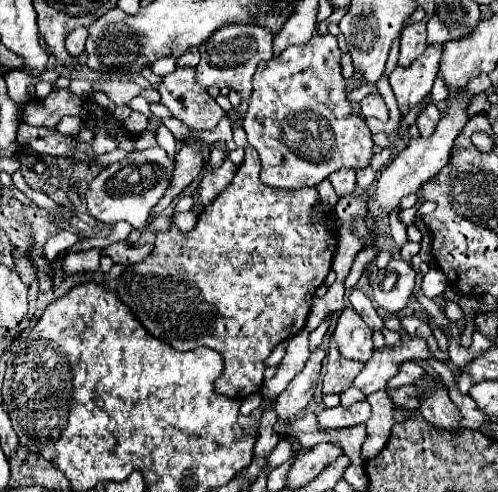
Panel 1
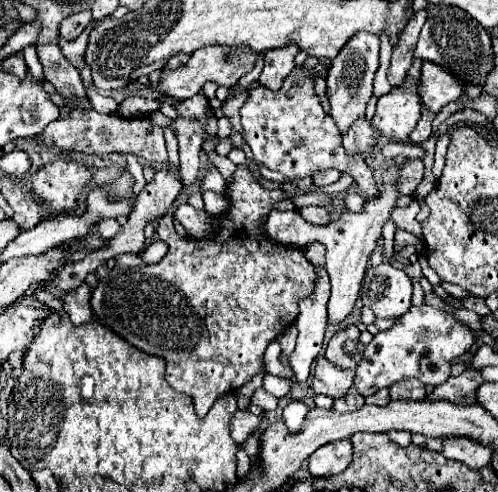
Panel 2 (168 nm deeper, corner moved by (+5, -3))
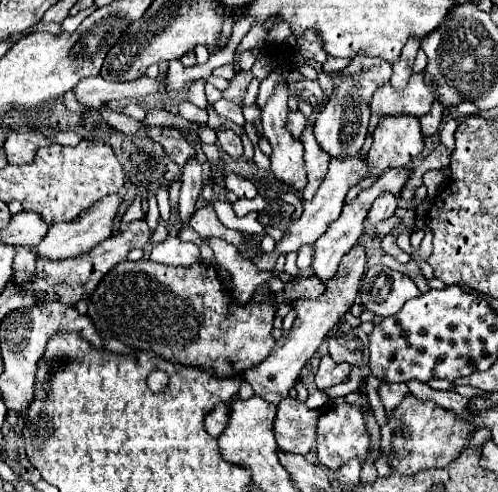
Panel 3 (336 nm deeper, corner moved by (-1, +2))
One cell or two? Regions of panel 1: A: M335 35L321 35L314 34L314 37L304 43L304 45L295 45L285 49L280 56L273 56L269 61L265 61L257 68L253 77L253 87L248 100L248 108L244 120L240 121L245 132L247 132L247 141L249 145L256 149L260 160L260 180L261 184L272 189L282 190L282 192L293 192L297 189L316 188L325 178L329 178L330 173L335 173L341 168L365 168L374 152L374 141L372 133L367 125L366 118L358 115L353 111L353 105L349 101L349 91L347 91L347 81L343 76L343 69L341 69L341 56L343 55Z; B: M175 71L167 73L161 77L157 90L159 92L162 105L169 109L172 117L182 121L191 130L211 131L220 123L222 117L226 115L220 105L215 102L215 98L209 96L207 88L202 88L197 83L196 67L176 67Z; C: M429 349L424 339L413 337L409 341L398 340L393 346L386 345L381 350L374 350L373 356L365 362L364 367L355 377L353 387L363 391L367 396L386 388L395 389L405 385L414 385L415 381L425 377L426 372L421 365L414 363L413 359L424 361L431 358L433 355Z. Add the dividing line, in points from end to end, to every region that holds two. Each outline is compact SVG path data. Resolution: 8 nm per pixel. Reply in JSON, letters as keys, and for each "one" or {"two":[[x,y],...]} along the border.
{"A":"one","B":"one","C":{"two":[[412,360],[406,360],[399,366],[396,373],[386,383],[386,387]]}}

